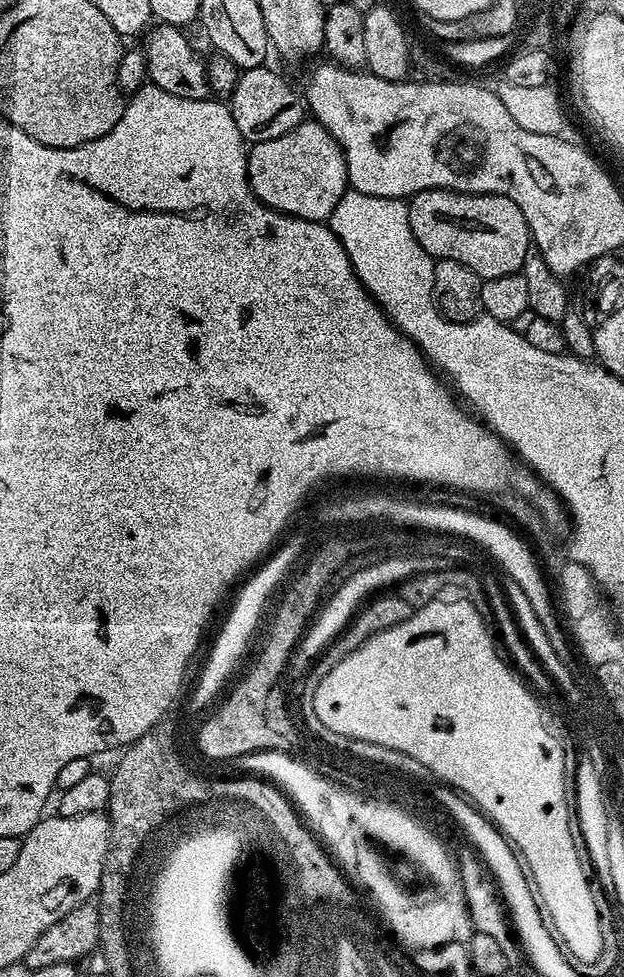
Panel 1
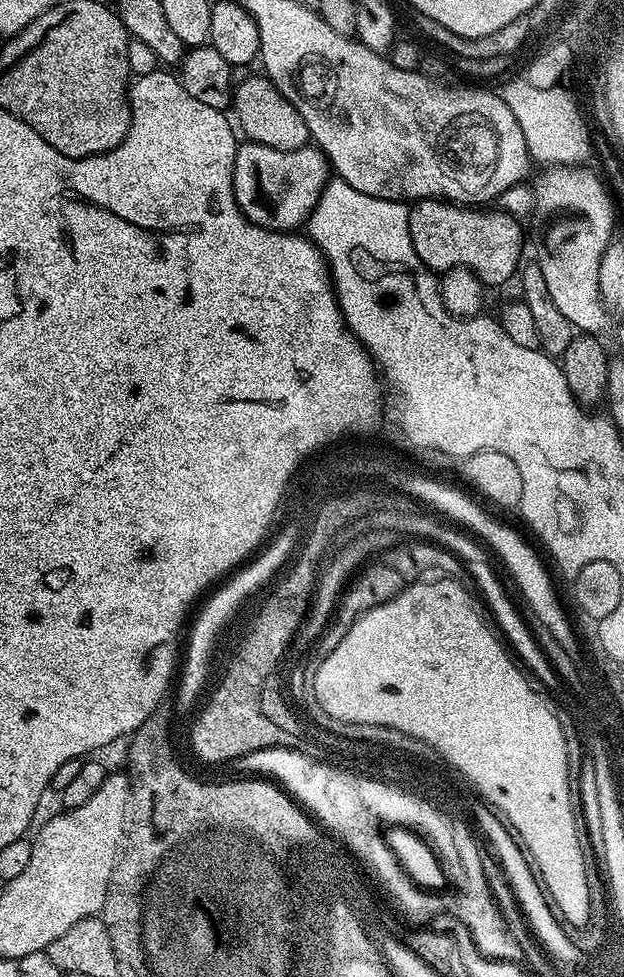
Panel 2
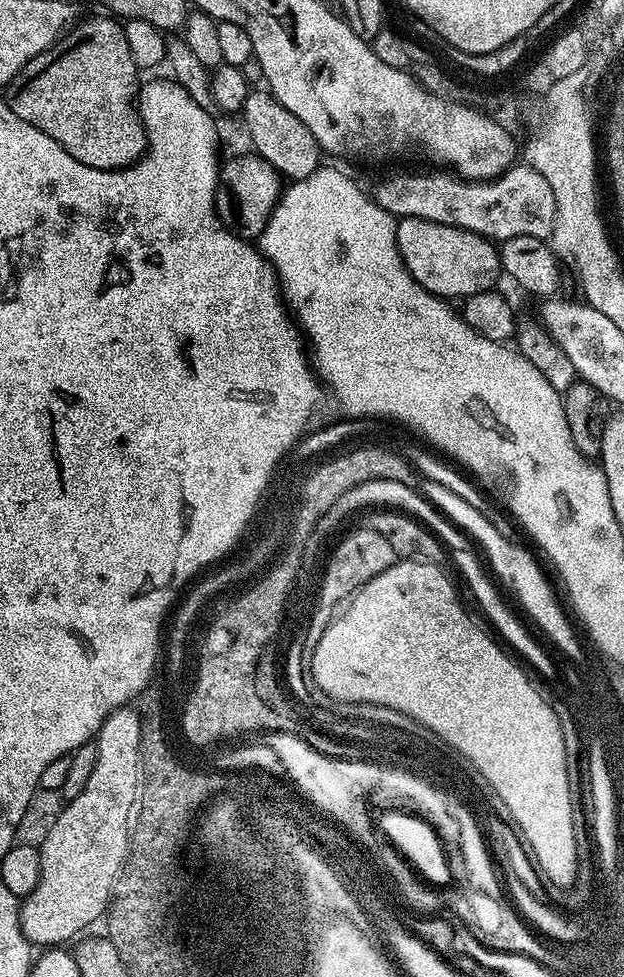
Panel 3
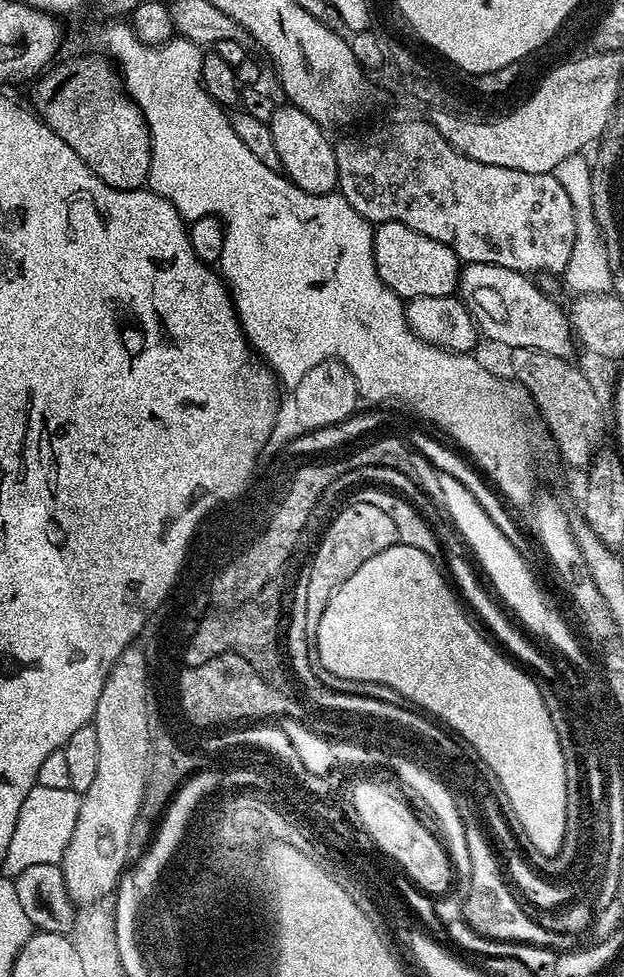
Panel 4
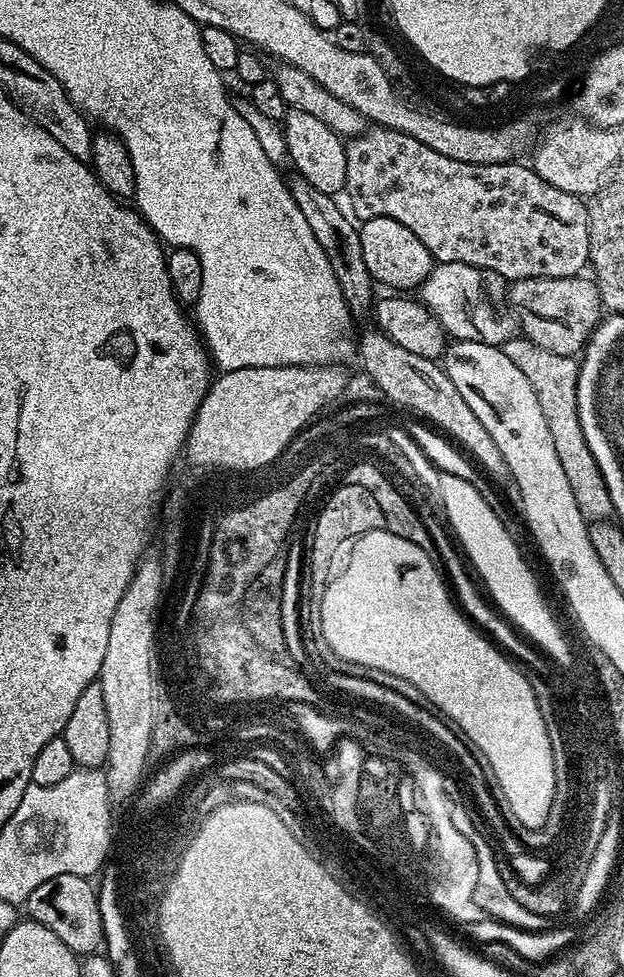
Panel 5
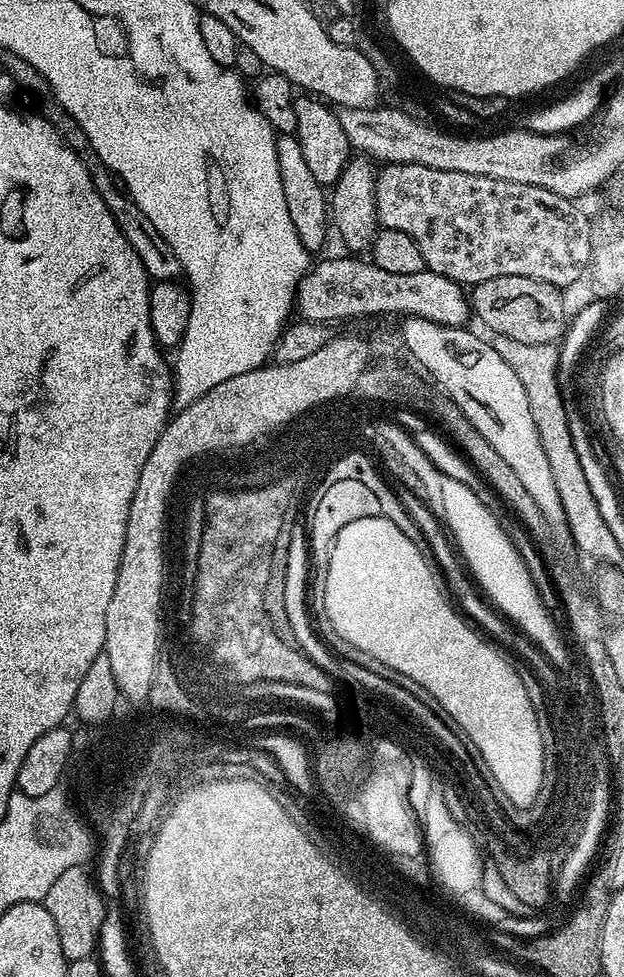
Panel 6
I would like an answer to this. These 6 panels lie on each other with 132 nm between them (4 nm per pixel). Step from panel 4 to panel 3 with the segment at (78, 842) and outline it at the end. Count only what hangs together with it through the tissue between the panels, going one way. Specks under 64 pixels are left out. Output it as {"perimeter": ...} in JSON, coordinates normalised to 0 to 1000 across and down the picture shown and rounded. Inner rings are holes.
{"perimeter":[[[212,723],[183,727],[170,735],[151,757],[157,768],[151,792],[131,813],[101,824],[63,866],[61,907],[32,925],[34,954],[51,968],[101,967],[101,962],[127,959],[141,952],[133,950],[159,943],[173,931],[179,909],[204,876],[208,840],[228,807],[226,740],[224,729]]]}

